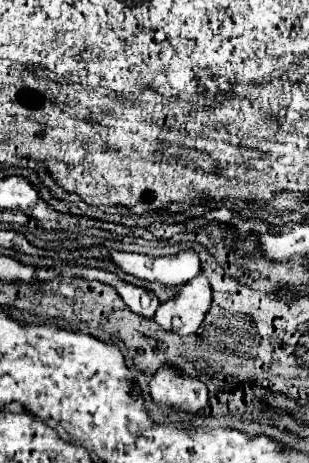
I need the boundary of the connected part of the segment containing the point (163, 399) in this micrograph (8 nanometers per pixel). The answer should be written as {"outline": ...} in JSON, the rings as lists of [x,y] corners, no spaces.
{"outline":[[[175,364],[161,366],[149,382],[151,396],[157,404],[199,412],[207,404],[209,390],[199,378],[185,376]]]}

